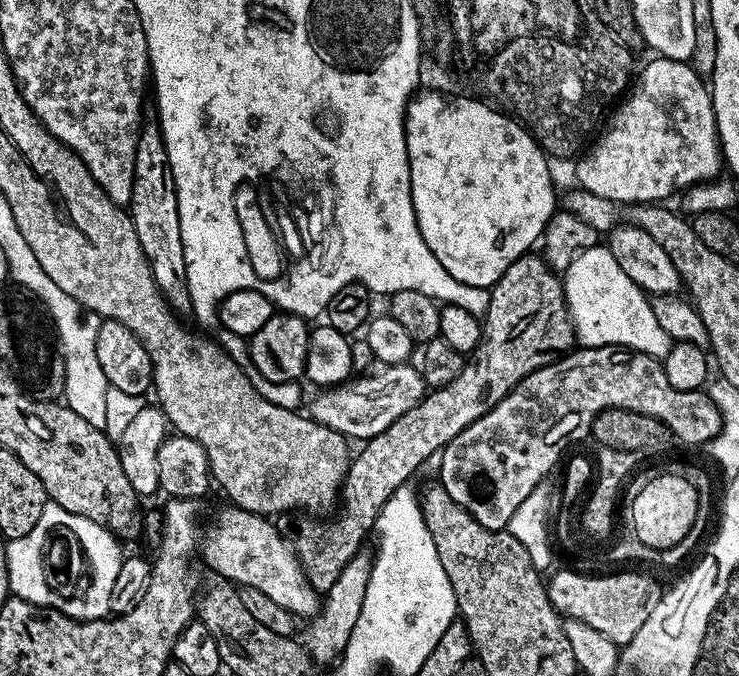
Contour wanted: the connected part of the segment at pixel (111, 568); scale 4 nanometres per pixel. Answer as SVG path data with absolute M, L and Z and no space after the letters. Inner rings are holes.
M49 502L42 510L42 518L38 518L38 526L34 526L34 530L30 530L30 534L26 534L26 538L14 538L7 541L6 544L6 566L8 567L8 590L9 593L17 600L25 600L31 604L37 604L40 608L52 608L56 598L50 598L52 594L48 592L46 581L40 575L40 559L38 558L38 549L44 546L44 536L46 532L54 526L54 524L66 524L72 530L78 532L78 536L82 538L82 544L88 544L88 554L92 552L96 562L96 566L100 566L98 570L104 570L102 574L106 574L108 578L118 578L118 570L122 566L122 562L126 559L125 553L120 551L121 541L117 539L111 530L104 528L98 522L94 522L90 518L82 518L78 514L70 514L70 510L62 510L62 506ZM108 558L110 564L102 564L102 560L106 562Z

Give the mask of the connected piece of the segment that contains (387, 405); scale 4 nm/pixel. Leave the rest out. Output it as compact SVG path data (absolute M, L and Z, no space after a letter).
M411 363L393 364L379 370L381 372L373 371L356 378L358 380L353 379L351 382L317 391L320 393L306 409L307 415L353 441L363 442L382 434L382 430L386 430L394 421L402 418L402 414L406 414L410 406L417 404L426 395L426 385L420 376L419 367Z

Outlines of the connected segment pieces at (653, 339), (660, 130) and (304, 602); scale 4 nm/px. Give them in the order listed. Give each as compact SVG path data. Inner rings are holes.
M597 246L586 250L586 254L578 254L562 279L572 329L583 347L619 346L657 358L668 353L670 341L666 330L658 326L658 318L654 318L652 300L637 284L630 282L630 278L626 278L622 266L618 266L618 258L614 258L607 246Z
M663 58L652 59L656 60L650 61L641 72L639 69L630 88L632 97L619 101L620 109L611 113L613 116L612 121L611 116L607 121L608 129L595 137L596 145L583 153L584 160L575 161L575 183L600 198L615 200L620 206L667 201L667 196L674 195L676 191L679 193L681 190L703 185L700 183L714 179L720 168L722 172L720 136L716 133L716 115L712 109L709 85L691 63Z
M227 507L217 514L216 521L209 528L207 525L206 535L202 540L202 556L204 552L204 560L216 571L215 575L230 580L237 586L262 590L262 594L269 595L274 602L278 602L278 606L282 606L297 618L311 618L317 615L322 608L321 593L314 591L310 586L296 553L292 551L288 541L280 537L275 523L267 516L248 512L244 508Z

